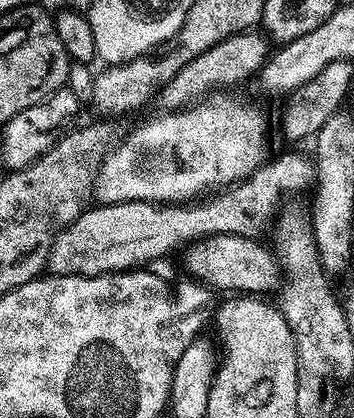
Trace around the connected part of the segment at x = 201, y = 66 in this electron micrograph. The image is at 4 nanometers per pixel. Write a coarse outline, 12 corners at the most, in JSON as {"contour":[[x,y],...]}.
{"contour":[[259,31],[229,35],[159,90],[180,111],[256,76],[267,62]]}

